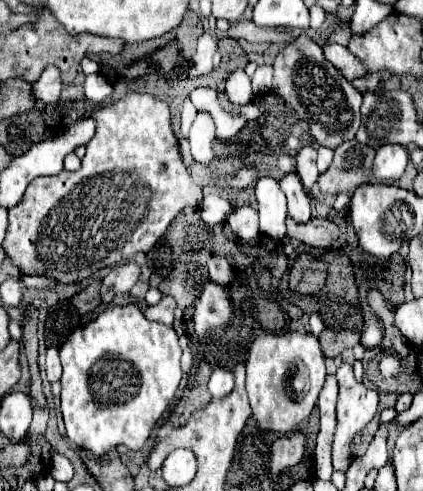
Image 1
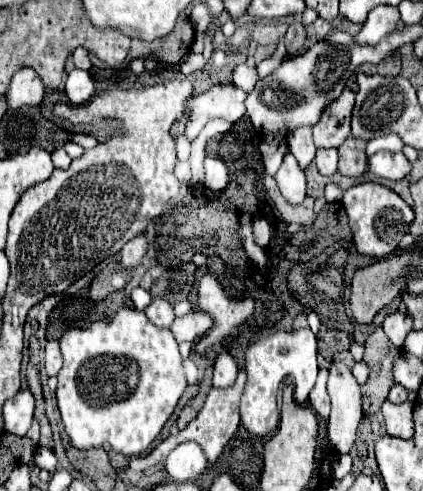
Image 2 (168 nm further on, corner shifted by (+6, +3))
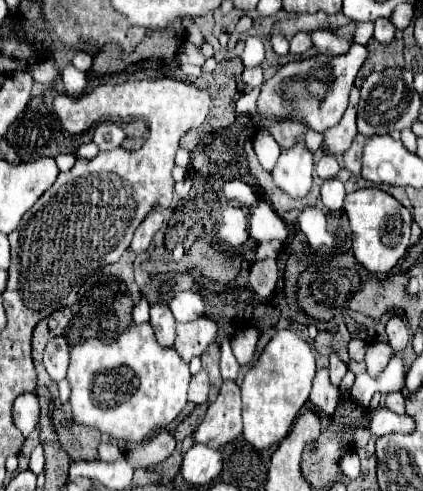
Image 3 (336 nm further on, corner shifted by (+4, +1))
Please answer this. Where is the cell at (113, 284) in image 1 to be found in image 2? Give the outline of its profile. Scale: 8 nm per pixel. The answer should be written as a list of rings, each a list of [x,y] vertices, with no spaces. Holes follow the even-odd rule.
[[[145,234],[135,236],[121,250],[121,266],[125,270],[133,270],[141,262],[141,258],[145,256],[145,252],[147,252],[147,238],[145,238]]]

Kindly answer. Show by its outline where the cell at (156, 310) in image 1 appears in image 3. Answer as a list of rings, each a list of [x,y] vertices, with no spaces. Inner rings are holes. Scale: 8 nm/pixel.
[[[151,304],[151,326],[155,328],[155,336],[159,344],[173,346],[175,340],[175,318],[167,304]]]

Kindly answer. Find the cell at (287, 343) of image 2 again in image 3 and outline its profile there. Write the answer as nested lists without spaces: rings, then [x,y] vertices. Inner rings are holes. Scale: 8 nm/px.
[[[277,330],[241,384],[245,440],[259,450],[281,442],[289,434],[297,412],[307,402],[313,378],[315,356],[311,346],[291,330]]]

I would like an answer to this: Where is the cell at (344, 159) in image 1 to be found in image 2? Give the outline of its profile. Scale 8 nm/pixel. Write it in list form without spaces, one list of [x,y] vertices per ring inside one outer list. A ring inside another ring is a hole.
[[[349,136],[339,148],[339,172],[343,176],[361,176],[367,170],[367,142]]]

